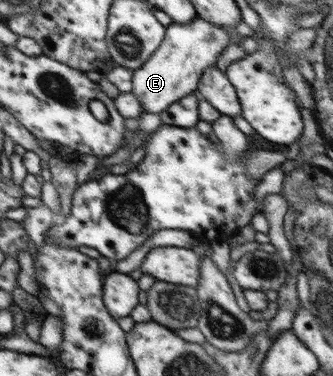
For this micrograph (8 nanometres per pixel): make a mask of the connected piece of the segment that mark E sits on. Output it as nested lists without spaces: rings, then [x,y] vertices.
[[[200,16],[191,23],[172,22],[166,27],[165,38],[155,54],[141,68],[133,70],[132,93],[141,102],[145,112],[161,114],[179,99],[198,94],[198,83],[203,71],[217,65],[217,57],[227,49],[229,43],[253,36],[255,31],[243,20],[231,27],[215,26]]]

